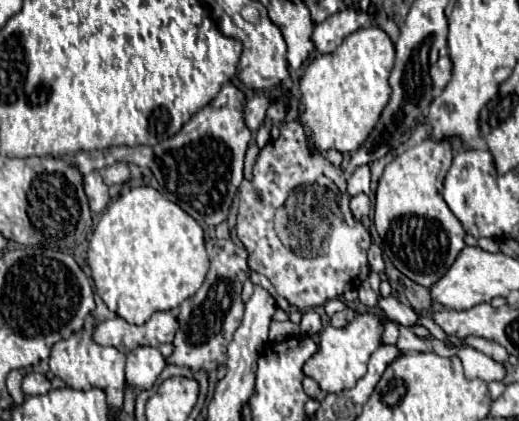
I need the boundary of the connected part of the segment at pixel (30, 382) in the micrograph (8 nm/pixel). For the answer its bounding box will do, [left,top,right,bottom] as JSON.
[23,373,51,395]

